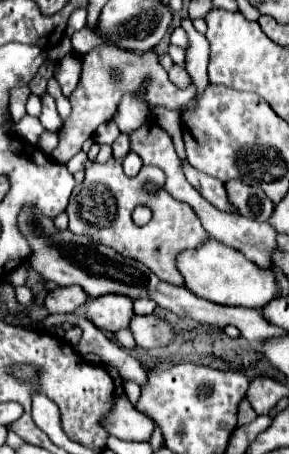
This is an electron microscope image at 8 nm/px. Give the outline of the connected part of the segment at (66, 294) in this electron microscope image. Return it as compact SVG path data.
M69 285L69 287L55 287L53 291L49 291L45 297L45 307L51 313L73 313L87 301L89 297L87 293L83 293L83 289L79 289L79 285Z

